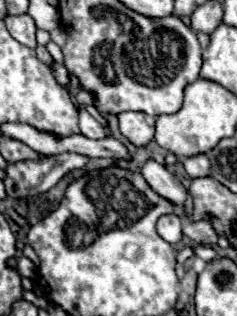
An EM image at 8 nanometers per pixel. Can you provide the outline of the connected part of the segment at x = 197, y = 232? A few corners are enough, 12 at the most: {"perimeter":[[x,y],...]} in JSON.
{"perimeter":[[188,221],[184,235],[202,245],[216,245],[218,233],[208,221]]}

